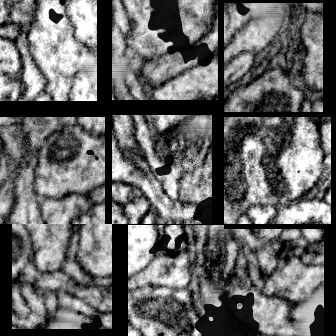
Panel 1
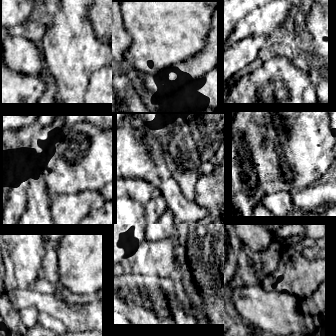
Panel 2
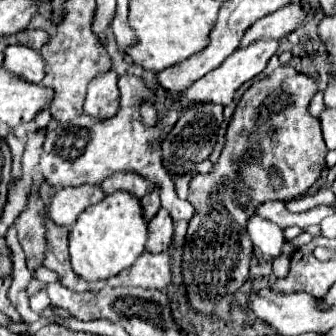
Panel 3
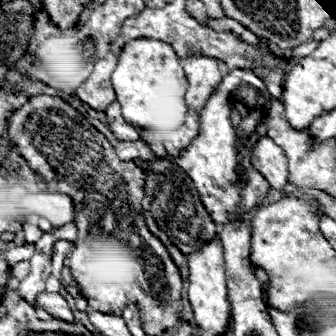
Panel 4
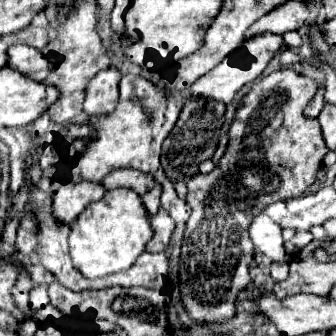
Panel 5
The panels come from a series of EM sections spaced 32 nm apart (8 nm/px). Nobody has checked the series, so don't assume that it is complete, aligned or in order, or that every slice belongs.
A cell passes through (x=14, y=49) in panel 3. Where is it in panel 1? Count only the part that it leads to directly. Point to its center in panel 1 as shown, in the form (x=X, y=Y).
(x=1, y=54)

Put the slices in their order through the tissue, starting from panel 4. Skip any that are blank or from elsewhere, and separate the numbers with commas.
4, 5, 3, 2, 1

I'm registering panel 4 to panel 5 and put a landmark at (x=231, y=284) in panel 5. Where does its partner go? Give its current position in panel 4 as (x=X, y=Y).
(x=37, y=150)

